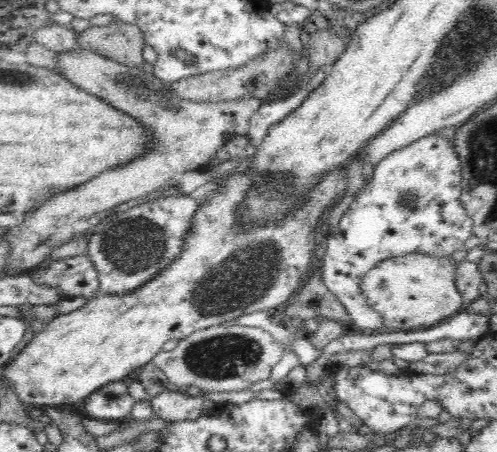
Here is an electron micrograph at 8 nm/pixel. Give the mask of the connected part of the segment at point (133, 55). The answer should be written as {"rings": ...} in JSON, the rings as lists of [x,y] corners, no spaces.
{"rings":[[[113,20],[104,26],[89,24],[77,34],[84,50],[93,51],[111,60],[131,66],[142,66],[144,36],[139,26]]]}

